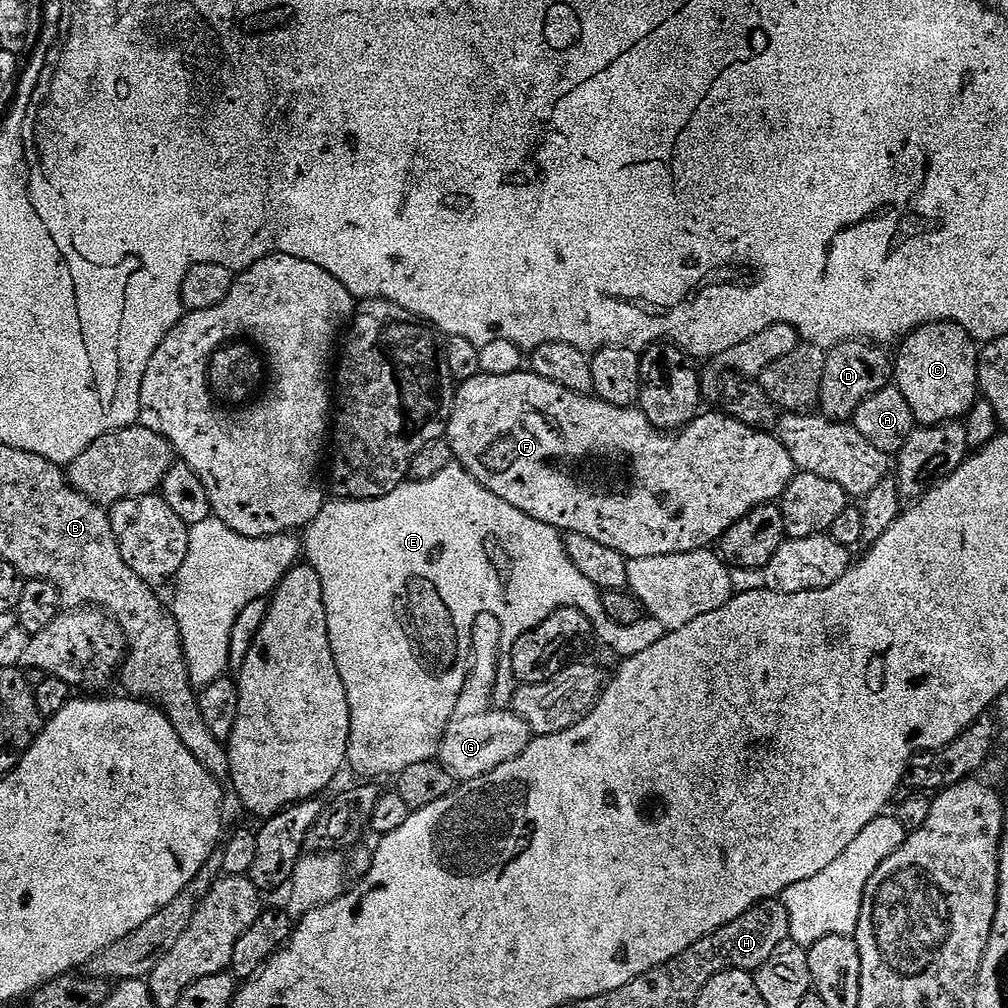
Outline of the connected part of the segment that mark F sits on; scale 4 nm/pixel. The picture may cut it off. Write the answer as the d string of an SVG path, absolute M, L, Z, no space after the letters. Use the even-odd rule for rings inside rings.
M531 370L501 376L481 374L463 381L457 387L446 439L452 448L455 463L465 468L479 484L486 486L486 490L510 502L510 506L530 514L530 518L538 518L538 522L546 522L559 528L561 533L586 534L586 538L594 538L594 542L602 542L602 546L618 550L618 554L622 554L628 560L658 558L666 554L703 552L711 549L724 537L726 530L730 530L730 526L734 526L743 516L750 514L750 510L779 501L794 475L790 454L775 435L754 430L723 411L706 412L696 416L695 420L679 434L665 434L647 420L639 407L619 408L607 404L595 395L571 392Z

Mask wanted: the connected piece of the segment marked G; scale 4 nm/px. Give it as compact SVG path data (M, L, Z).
M511 710L496 711L500 712L472 712L469 716L460 714L448 724L448 729L444 732L444 740L440 743L438 760L451 776L456 777L457 781L467 782L490 774L498 766L521 756L526 750L526 746L534 739L528 723L522 718L518 718L515 712Z

